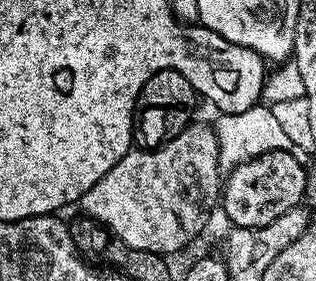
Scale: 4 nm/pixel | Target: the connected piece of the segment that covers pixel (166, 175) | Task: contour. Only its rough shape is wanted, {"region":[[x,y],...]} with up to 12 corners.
{"region":[[217,133],[130,149],[79,200],[136,251],[172,257],[223,191]]}

